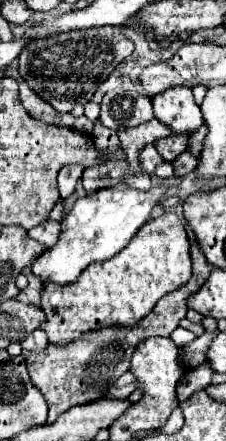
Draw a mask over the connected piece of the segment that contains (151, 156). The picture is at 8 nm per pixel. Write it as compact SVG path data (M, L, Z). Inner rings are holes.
M153 144L147 146L147 148L141 152L141 156L143 156L143 158L141 158L141 162L143 162L141 166L143 166L143 172L147 172L147 174L151 174L151 172L163 162L163 158L159 156L159 152L155 150Z

